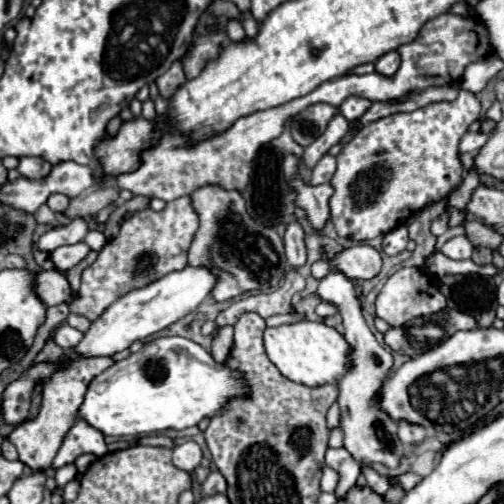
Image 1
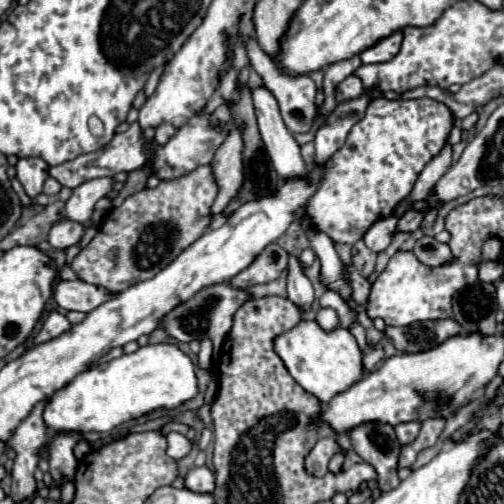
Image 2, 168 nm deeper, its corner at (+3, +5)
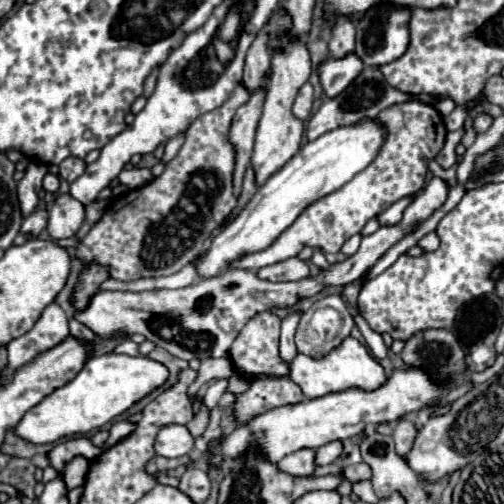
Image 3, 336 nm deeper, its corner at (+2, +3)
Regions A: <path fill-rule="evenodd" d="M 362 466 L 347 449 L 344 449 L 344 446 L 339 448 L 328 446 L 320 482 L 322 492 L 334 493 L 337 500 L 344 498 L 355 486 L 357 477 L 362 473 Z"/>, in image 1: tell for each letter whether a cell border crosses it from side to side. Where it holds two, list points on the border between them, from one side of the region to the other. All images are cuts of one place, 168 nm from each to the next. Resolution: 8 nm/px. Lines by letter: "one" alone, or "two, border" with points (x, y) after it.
A: two, border (324, 466), (330, 466), (339, 475), (334, 492)

